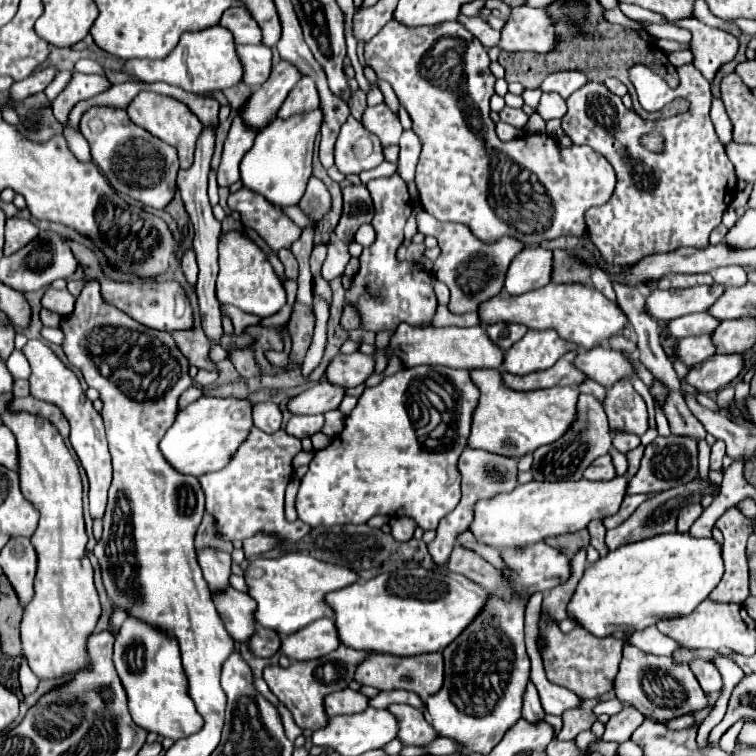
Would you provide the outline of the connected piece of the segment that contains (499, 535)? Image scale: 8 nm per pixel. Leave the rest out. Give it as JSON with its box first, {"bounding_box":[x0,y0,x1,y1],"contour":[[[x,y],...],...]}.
{"bounding_box":[470,476,628,548],"contour":[[[616,476],[612,480],[568,480],[568,482],[528,482],[516,486],[510,494],[498,494],[498,498],[482,500],[476,506],[474,526],[470,532],[478,542],[516,548],[542,542],[550,536],[578,532],[596,518],[614,516],[626,496],[628,478]]]}

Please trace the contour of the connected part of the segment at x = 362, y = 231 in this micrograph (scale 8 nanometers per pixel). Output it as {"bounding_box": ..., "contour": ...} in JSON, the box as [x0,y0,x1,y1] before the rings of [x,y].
{"bounding_box":[356,224,376,248],"contour":[[[364,224],[362,228],[358,228],[358,232],[356,232],[356,242],[358,244],[362,244],[364,248],[366,246],[370,246],[372,242],[374,242],[374,238],[376,238],[376,232],[374,232],[374,228],[372,228],[372,224]]]}

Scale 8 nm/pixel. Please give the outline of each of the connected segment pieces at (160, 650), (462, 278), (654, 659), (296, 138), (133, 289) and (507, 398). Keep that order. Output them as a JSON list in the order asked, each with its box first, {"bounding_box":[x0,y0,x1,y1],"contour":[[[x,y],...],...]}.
[{"bounding_box":[114,616,204,740],"contour":[[[130,616],[116,636],[114,664],[128,692],[130,714],[138,726],[172,740],[186,738],[202,728],[204,720],[196,712],[196,706],[188,694],[188,682],[174,636]]]},{"bounding_box":[416,210,524,314],"contour":[[[424,210],[416,214],[416,224],[418,232],[424,236],[434,236],[440,246],[440,256],[434,262],[434,276],[444,282],[450,288],[450,312],[452,314],[466,314],[466,312],[476,312],[482,302],[494,298],[504,290],[504,278],[510,262],[514,256],[524,248],[522,242],[516,238],[504,236],[494,242],[482,242],[478,240],[470,228],[462,224],[452,224],[452,222],[438,222]]]},{"bounding_box":[616,646,710,724],"contour":[[[624,646],[624,656],[620,664],[620,672],[616,676],[616,694],[624,704],[634,706],[646,718],[658,720],[662,724],[680,718],[684,714],[694,714],[698,710],[710,708],[706,692],[700,688],[696,676],[688,668],[688,664],[674,664],[670,656],[654,656],[638,650],[636,646]]]},{"bounding_box":[240,108,324,206],"contour":[[[320,108],[294,114],[286,120],[276,118],[270,126],[262,128],[254,146],[246,152],[240,172],[242,182],[246,188],[264,194],[264,198],[278,206],[296,206],[306,192],[306,184],[312,176],[312,154],[314,154],[314,140],[320,132],[324,122],[324,114]]]},{"bounding_box":[68,242,194,332],"contour":[[[72,242],[72,250],[76,254],[78,264],[84,270],[84,278],[80,280],[70,280],[68,282],[68,290],[72,296],[78,296],[82,292],[82,288],[88,282],[98,282],[100,284],[100,294],[104,298],[104,302],[116,306],[118,310],[126,312],[130,318],[134,318],[136,322],[154,328],[154,330],[168,330],[168,332],[176,332],[176,330],[194,330],[194,316],[192,316],[192,306],[190,300],[184,292],[184,288],[174,282],[174,280],[166,280],[166,282],[148,282],[148,280],[134,280],[134,282],[120,282],[120,280],[112,280],[104,274],[98,256],[92,248],[88,246],[80,246],[78,242]]]},{"bounding_box":[468,368,576,458],"contour":[[[480,368],[470,370],[470,380],[478,386],[480,398],[472,414],[472,434],[468,438],[470,448],[490,450],[494,454],[506,454],[522,458],[528,452],[534,452],[538,446],[556,442],[576,414],[576,388],[542,388],[516,392],[502,382],[500,370]]]}]

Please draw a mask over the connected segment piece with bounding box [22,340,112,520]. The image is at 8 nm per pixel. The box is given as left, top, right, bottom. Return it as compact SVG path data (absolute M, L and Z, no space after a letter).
M31 340L24 346L22 352L28 358L30 368L32 368L32 376L30 376L32 396L38 400L56 404L70 422L72 448L78 454L78 460L84 466L88 480L90 480L90 514L92 514L92 520L102 520L106 502L108 502L108 488L110 488L110 480L112 480L110 452L108 452L102 416L94 410L92 402L86 398L76 374L60 362L60 358L50 350L50 346L41 340Z

